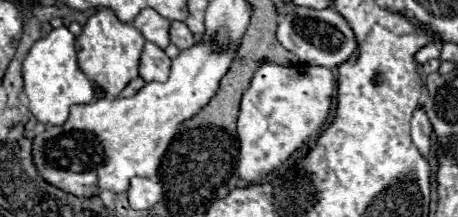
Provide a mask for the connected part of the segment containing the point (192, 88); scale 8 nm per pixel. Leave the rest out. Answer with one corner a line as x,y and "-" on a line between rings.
196,43
194,47
182,51
172,61
172,73
164,83
146,83
140,93
132,97
102,97
96,103
74,105
70,107
70,117
64,125
46,125
46,129
34,137
32,143
32,161
38,175
76,197
92,197
98,195
100,189
112,193
126,193
132,177
154,177
158,173
160,159
164,157
172,137
178,131
178,125
190,117
194,117
218,91
218,83
222,75
228,71
232,63
232,55
238,45
228,47
228,51
220,51
212,43

